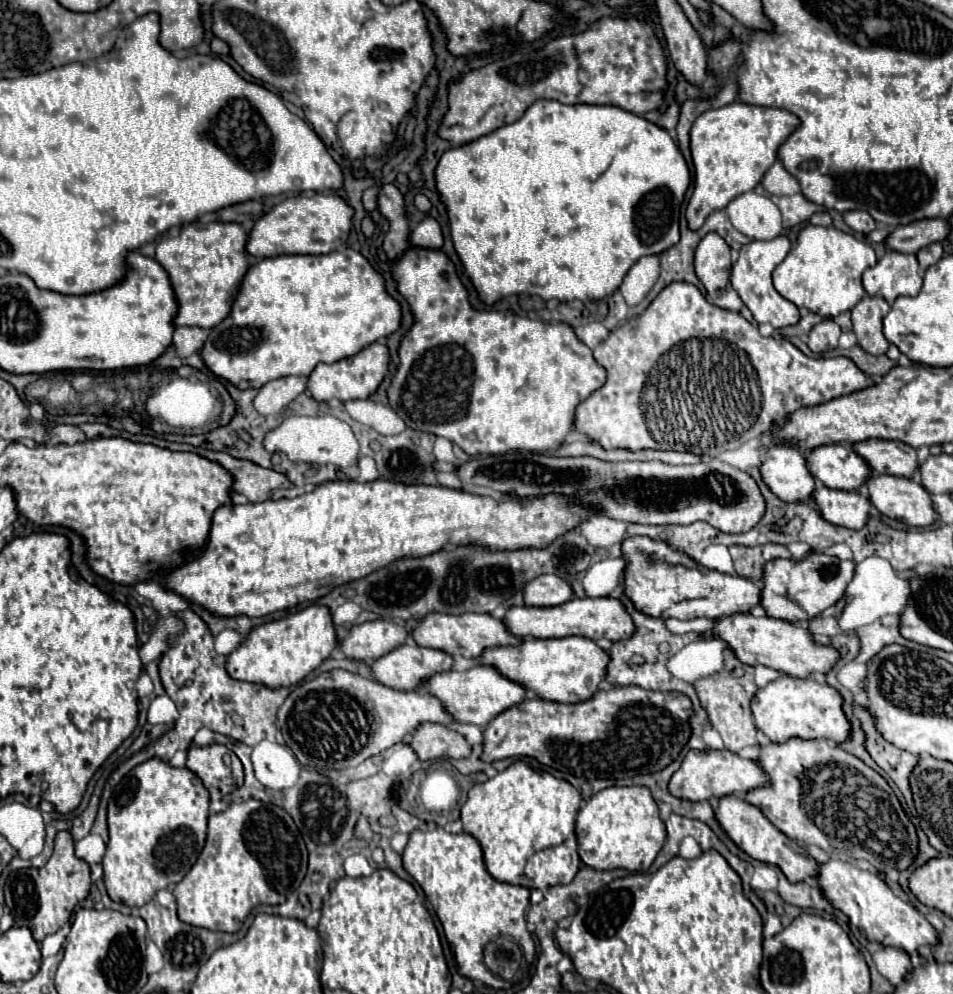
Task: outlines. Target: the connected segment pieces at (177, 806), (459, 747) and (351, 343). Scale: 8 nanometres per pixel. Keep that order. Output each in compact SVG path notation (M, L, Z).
M148 759L136 765L114 789L108 803L108 831L110 841L104 853L104 883L108 895L116 903L128 907L142 907L160 889L176 885L196 863L204 841L206 841L206 819L208 819L208 791L202 781L186 767L176 769L162 759Z
M422 723L420 727L416 727L410 739L410 747L420 761L438 757L462 759L470 755L470 745L466 743L466 739L440 723Z
M354 249L328 255L276 255L252 265L240 281L228 317L218 323L200 351L204 365L238 389L262 387L286 375L304 375L322 363L336 363L356 355L368 343L390 335L400 325L400 305L386 293L384 279Z

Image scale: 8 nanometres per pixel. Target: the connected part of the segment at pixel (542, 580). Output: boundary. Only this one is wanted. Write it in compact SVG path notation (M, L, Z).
M550 573L540 575L534 581L526 583L522 595L524 595L524 603L534 607L554 607L574 597L570 585L558 575L550 575Z

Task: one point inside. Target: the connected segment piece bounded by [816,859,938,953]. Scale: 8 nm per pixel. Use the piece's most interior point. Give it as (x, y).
(870, 905)

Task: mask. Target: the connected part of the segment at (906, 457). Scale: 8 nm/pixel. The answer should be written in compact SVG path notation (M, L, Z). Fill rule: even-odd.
M866 439L862 443L852 443L852 449L878 475L888 473L896 477L910 477L918 471L916 451L902 441Z

